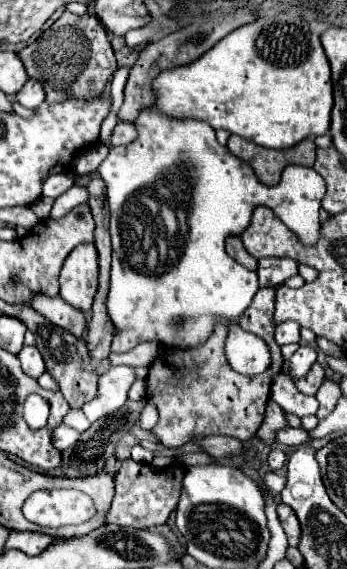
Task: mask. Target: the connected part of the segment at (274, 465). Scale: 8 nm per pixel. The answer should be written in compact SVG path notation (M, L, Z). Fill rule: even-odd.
M272 448L270 454L268 454L268 466L270 466L270 470L278 472L284 466L284 462L286 462L286 454L282 450L278 450L278 448Z

